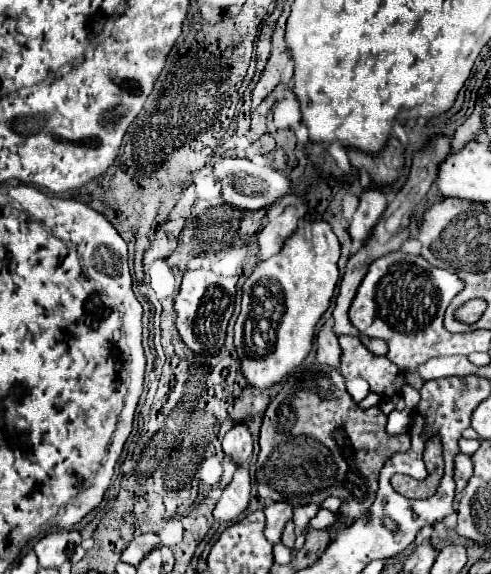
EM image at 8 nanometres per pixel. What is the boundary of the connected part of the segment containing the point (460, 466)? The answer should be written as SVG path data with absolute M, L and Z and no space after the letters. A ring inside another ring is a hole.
M457 455L455 457L455 485L457 485L457 491L463 491L465 489L465 483L469 481L469 475L473 475L473 463L471 463L471 457L469 455Z

